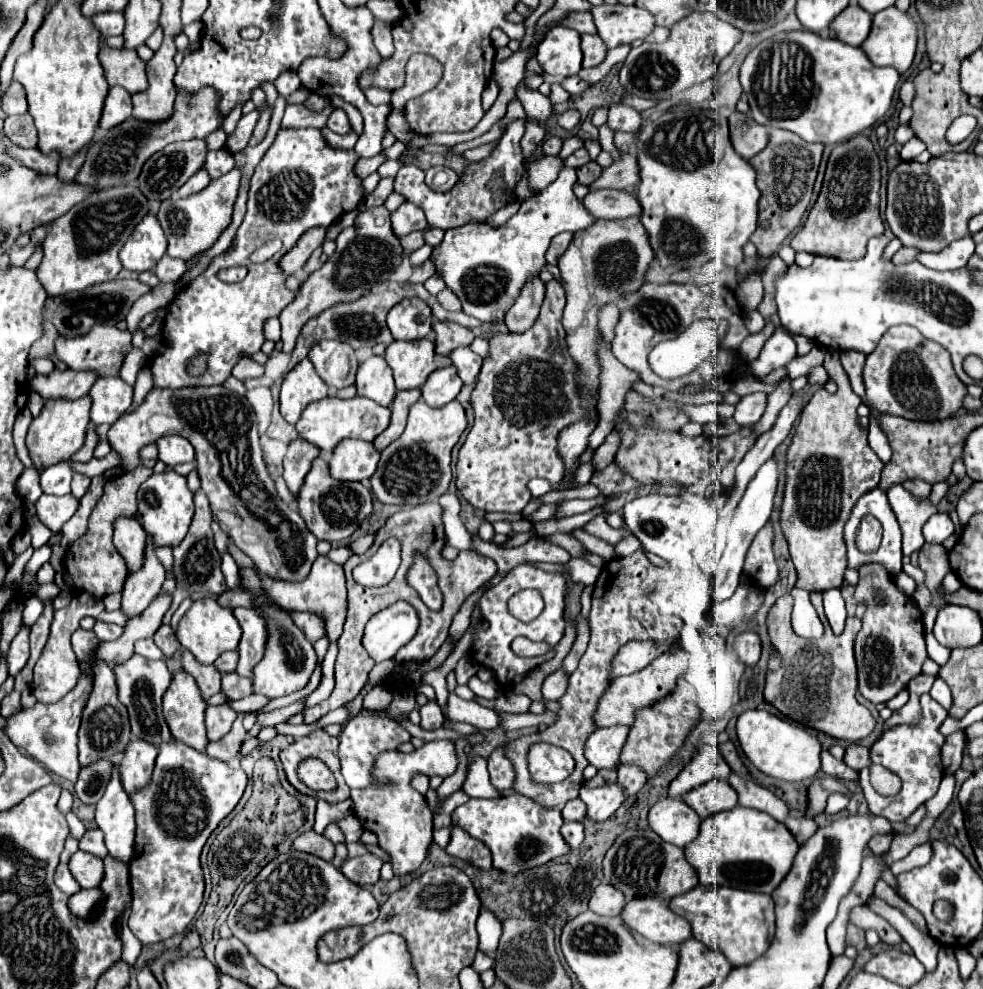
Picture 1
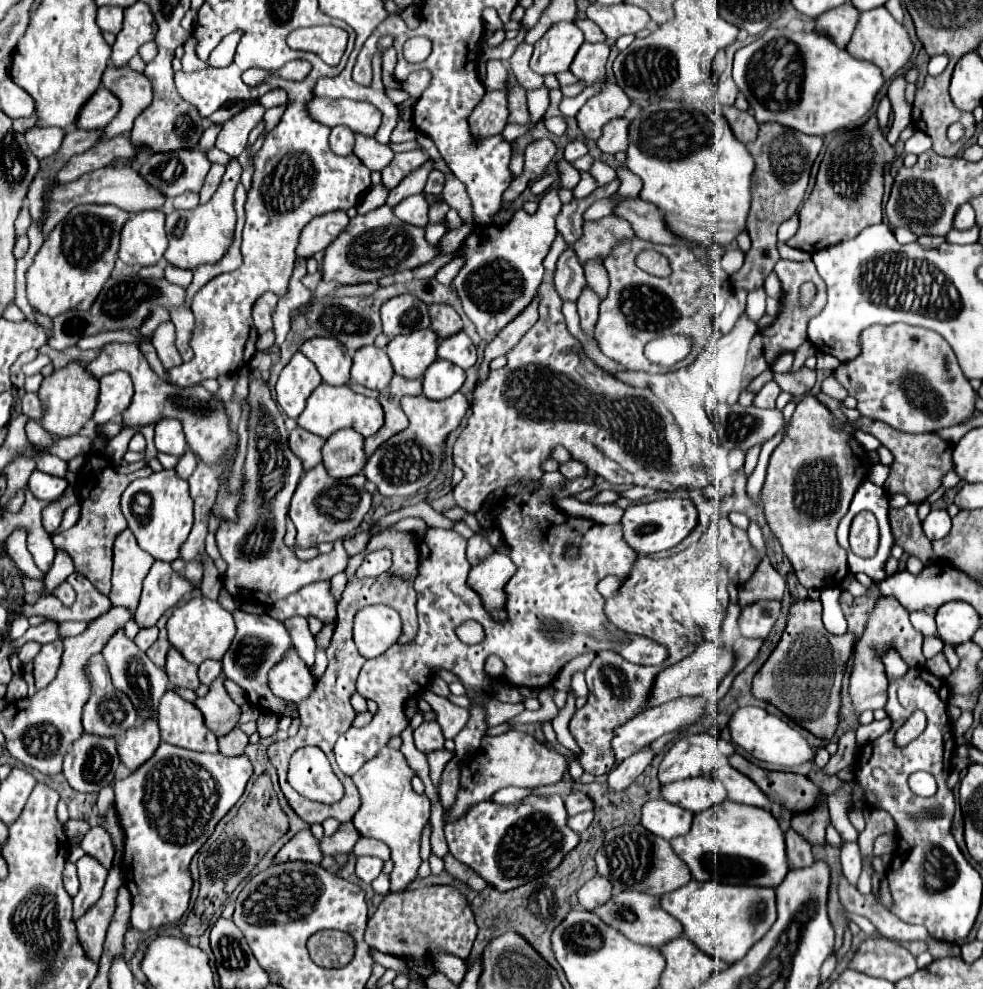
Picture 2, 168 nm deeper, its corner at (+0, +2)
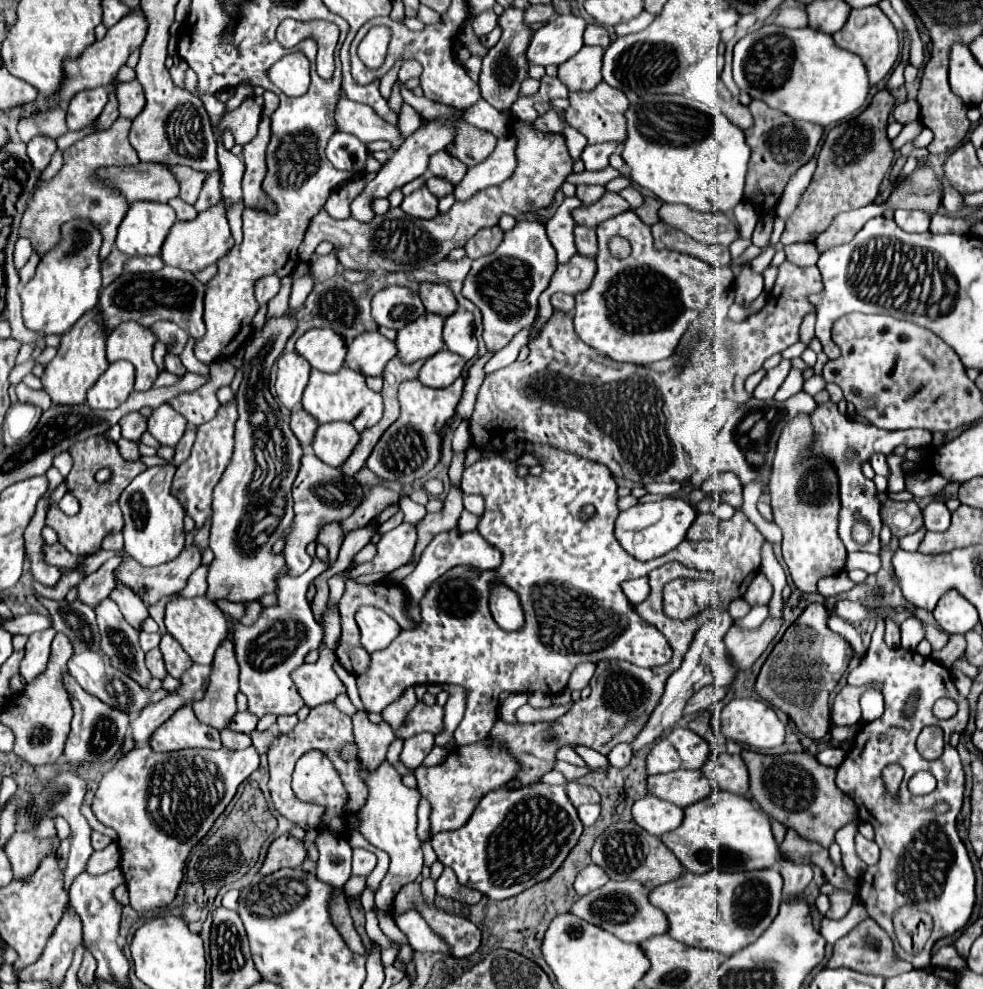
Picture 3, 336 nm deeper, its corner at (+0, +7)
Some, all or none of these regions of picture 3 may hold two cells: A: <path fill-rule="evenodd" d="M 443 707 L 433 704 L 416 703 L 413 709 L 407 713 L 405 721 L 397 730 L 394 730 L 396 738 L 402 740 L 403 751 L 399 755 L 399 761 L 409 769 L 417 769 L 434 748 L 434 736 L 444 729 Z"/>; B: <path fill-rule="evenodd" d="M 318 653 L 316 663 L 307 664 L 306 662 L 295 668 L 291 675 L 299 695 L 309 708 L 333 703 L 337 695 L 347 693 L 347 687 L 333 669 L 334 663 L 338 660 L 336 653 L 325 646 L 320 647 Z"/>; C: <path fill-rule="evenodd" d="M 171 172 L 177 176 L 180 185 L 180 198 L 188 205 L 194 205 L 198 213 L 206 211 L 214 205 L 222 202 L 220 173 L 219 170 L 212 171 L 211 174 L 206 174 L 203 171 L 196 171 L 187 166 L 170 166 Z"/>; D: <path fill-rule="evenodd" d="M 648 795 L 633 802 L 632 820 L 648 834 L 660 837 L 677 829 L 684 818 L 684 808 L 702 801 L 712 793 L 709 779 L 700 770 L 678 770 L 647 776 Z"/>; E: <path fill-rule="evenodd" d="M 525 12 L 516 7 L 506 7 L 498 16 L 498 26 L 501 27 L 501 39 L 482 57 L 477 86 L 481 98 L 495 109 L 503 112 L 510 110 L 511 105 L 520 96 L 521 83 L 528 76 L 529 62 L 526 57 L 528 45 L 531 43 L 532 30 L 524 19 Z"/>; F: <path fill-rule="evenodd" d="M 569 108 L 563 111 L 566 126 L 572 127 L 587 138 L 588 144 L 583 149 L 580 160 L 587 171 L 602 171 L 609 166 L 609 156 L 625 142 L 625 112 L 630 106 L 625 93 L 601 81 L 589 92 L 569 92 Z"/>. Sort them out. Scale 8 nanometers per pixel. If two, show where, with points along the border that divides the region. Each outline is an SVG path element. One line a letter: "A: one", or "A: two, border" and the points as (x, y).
A: two, border (433, 736), (429, 732), (419, 732), (407, 738), (404, 742)
B: one
C: two, border (207, 175), (202, 182), (194, 204)
D: two, border (648, 794), (663, 798), (683, 808)
E: one
F: two, border (587, 144), (615, 141), (619, 146)

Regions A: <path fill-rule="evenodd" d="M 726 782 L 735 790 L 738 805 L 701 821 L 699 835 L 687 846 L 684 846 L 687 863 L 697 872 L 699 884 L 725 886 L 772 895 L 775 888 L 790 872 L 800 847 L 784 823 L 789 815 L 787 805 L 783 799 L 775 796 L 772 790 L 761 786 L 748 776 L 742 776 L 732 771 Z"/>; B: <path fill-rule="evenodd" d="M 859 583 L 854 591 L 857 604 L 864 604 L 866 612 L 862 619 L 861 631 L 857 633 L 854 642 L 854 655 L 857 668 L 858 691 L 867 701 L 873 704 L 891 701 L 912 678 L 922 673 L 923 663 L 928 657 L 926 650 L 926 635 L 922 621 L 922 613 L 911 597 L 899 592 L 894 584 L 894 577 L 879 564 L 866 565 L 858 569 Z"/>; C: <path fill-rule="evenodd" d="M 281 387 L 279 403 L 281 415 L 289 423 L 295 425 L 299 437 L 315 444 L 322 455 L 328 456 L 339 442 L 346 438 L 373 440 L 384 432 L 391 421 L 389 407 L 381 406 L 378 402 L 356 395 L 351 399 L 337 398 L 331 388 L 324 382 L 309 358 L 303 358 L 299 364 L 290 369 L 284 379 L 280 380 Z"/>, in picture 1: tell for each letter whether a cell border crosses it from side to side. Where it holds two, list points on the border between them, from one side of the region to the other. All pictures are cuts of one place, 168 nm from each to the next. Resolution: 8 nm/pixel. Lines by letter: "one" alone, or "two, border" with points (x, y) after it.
A: two, border (737, 805), (753, 807), (764, 811), (783, 823)
B: one
C: two, border (330, 393), (325, 397), (311, 401), (302, 410), (295, 424)

